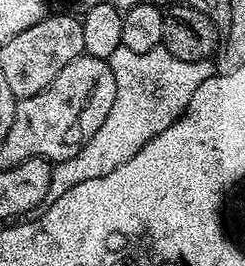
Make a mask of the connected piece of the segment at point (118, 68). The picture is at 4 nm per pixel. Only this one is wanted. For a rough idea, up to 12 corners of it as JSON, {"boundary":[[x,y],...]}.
{"boundary":[[163,46],[108,62],[116,101],[53,164],[43,208],[105,177],[186,114],[216,74]]}

